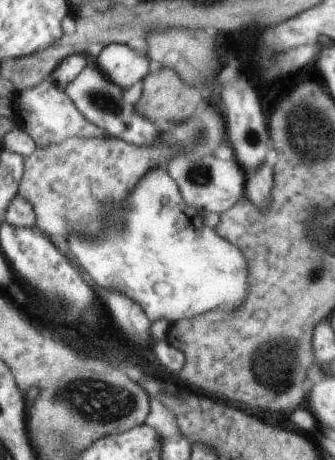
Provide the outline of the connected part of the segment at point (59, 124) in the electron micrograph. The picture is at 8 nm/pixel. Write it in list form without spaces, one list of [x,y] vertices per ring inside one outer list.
[[[53,76],[43,79],[35,88],[23,93],[25,106],[31,110],[31,114],[26,116],[26,120],[17,120],[17,126],[23,130],[38,144],[39,147],[48,147],[56,139],[66,139],[69,137],[110,137],[103,129],[94,125],[84,114],[79,111],[65,91],[57,88]]]

